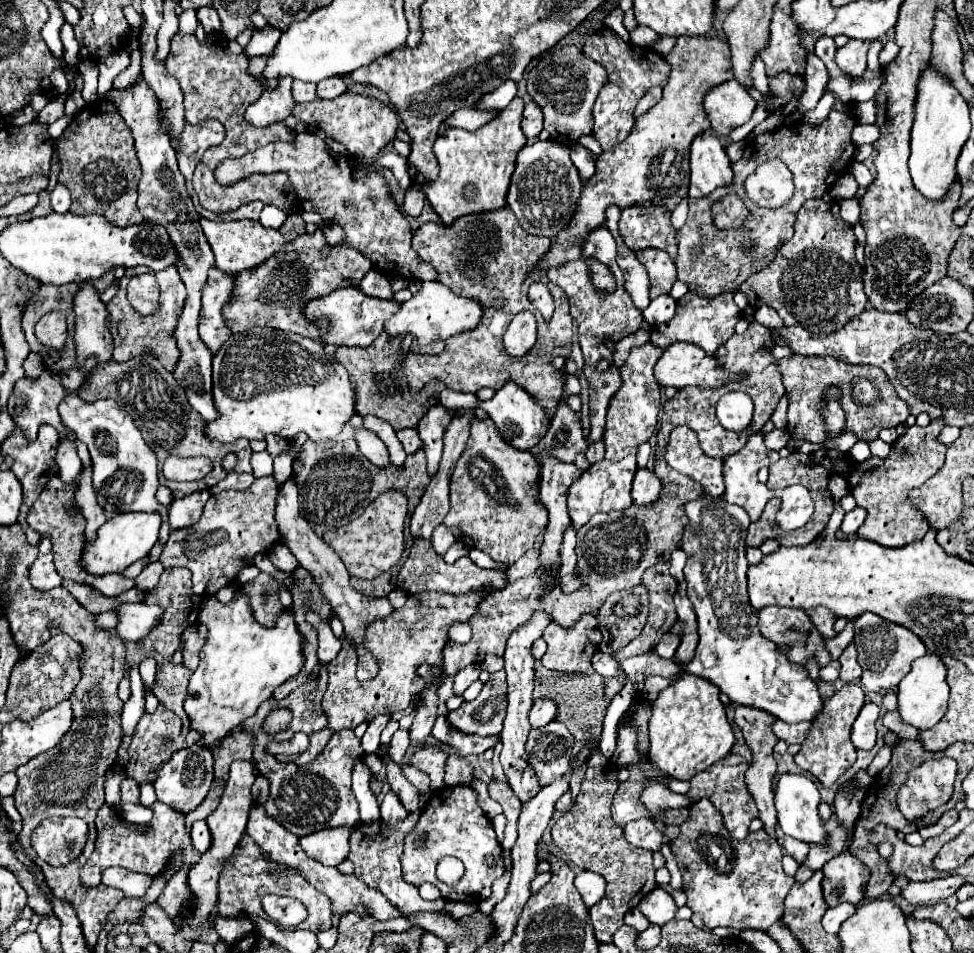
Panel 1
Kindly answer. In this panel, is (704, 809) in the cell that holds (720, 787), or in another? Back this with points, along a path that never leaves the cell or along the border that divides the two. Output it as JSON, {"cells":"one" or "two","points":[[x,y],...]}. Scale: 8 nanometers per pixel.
{"cells":"two","points":[[691,803],[705,797],[709,798],[714,803],[714,806],[718,808],[719,813],[722,813],[727,833],[730,833],[731,837],[733,837]]}

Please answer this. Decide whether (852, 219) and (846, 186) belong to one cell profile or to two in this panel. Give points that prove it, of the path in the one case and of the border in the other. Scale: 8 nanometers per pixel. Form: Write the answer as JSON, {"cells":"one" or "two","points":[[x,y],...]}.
{"cells":"two","points":[[836,200],[840,200],[840,198],[852,198],[852,196],[854,196],[854,194],[856,194],[856,192],[860,189]]}

